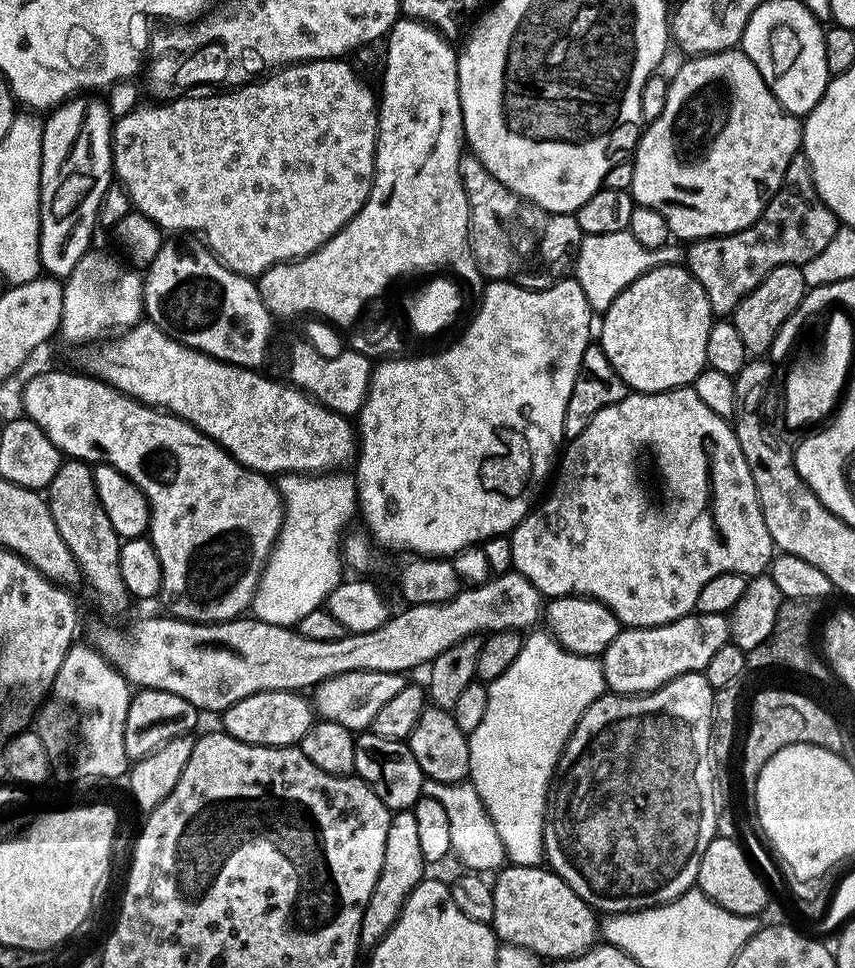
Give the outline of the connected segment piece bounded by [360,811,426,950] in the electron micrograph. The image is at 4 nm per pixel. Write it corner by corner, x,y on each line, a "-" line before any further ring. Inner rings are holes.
415,811
395,813
390,822
390,838
386,838
386,862
382,866
378,886
374,886
374,900
370,902
364,915
364,933
360,943
365,949
375,949
376,945
386,938
388,931
400,921
400,915
410,894
414,894
414,890
426,879
424,871
426,865
422,858

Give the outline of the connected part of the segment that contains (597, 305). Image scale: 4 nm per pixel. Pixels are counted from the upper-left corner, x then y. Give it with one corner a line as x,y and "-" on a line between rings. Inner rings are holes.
627,231
622,234
602,234
601,236
585,236
582,242
580,256
576,260
574,269
574,279
582,286
586,298
590,302
593,313
603,314
610,310
613,304
630,285
638,282
650,271
664,270
669,266
685,259
686,252
683,247
669,246
659,248
653,252
648,252
638,238
634,238
632,233

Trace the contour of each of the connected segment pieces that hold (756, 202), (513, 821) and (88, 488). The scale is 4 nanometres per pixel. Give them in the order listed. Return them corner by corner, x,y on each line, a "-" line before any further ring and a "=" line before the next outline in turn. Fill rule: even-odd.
743,50
719,52
713,56
698,56
684,63
688,64
681,66
680,73
676,77
671,77
666,98
666,110
662,110
662,118
651,121
647,125
646,131
641,135
640,145
635,150
634,163
631,165
631,168
633,167
632,185
630,185
632,199
641,208
658,210
658,214
662,214
662,218
666,218
672,235
677,241
695,242
713,240
719,236
733,236
746,231
747,228
752,228
759,220
763,220
768,204
784,187
784,179
794,158
801,155
802,152
802,124
797,117
790,115
781,106
778,98
774,98
770,86
766,86
762,74
758,74
758,66
754,66
754,62
750,62
750,58
=
547,631
527,637
522,654
502,678
489,687
490,706
478,730
470,733
470,783
476,788
504,843
507,859
518,867
541,867
544,858
544,819
548,793
556,778
556,767
579,726
580,719
605,695
604,665
590,656
576,656
557,643
=
65,461
48,489
47,502
55,526
79,562
85,585
88,584
97,597
101,612
108,618
124,615
134,604
122,579
121,550
124,542
98,499
93,469
84,461

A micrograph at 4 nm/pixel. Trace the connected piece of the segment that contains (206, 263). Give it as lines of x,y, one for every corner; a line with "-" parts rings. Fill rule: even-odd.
165,243
157,260
146,272
144,311
147,319
157,324
170,338
195,352
205,352
207,356
213,356
223,364
260,370
268,360
274,318
262,302
259,283
255,279
232,272
217,256
207,250
187,252
176,244

